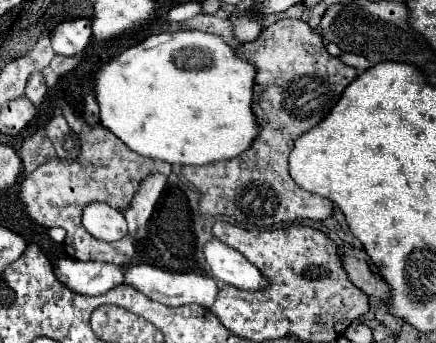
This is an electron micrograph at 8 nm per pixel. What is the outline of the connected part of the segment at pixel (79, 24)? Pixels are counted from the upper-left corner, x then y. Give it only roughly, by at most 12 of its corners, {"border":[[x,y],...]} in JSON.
{"border":[[91,19],[59,23],[51,33],[57,55],[75,55],[91,39]]}

